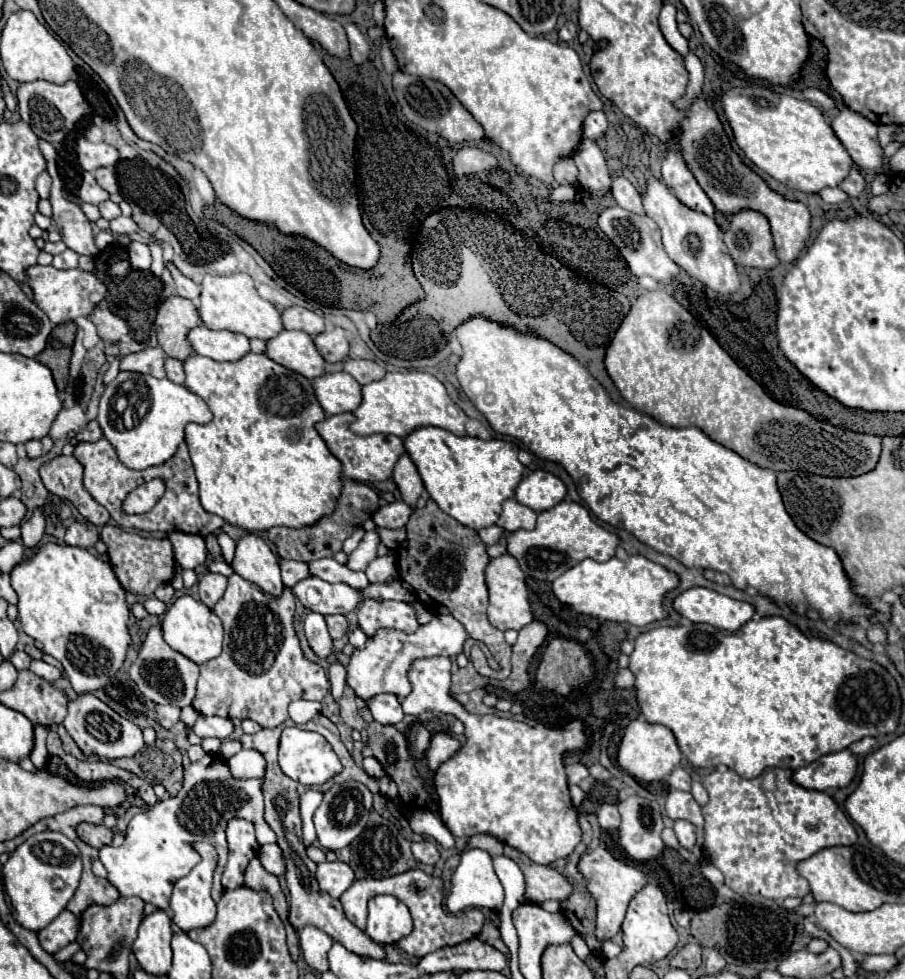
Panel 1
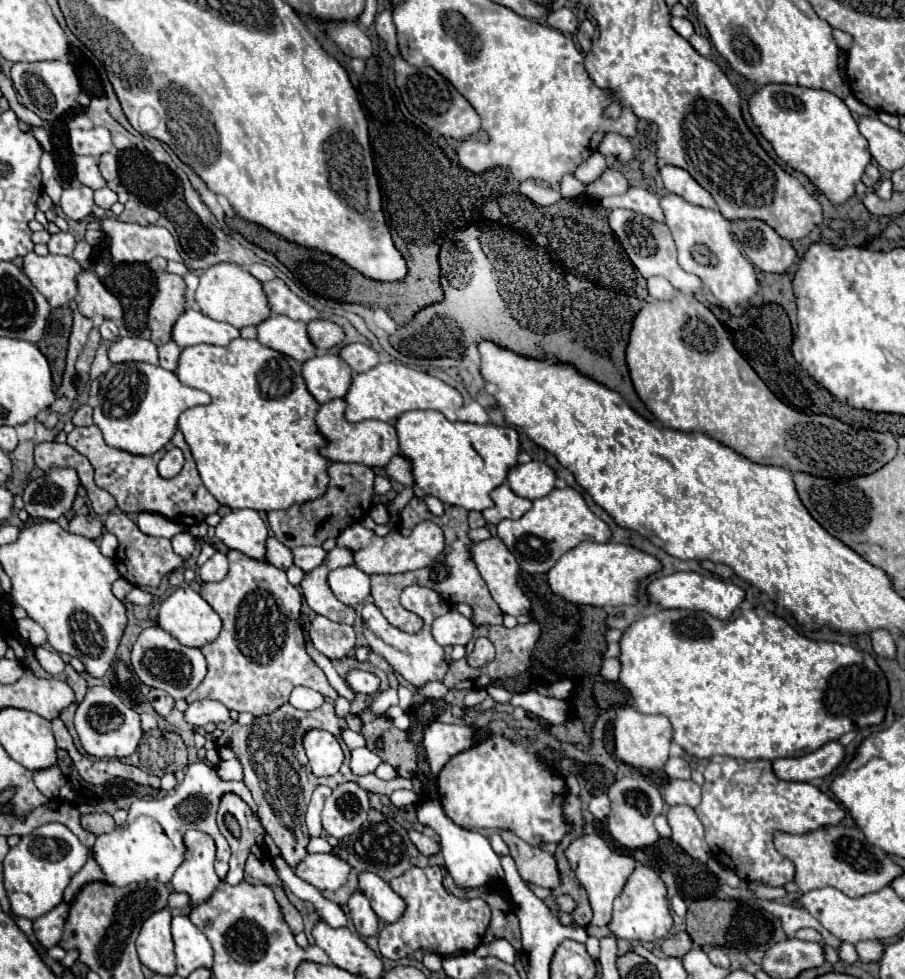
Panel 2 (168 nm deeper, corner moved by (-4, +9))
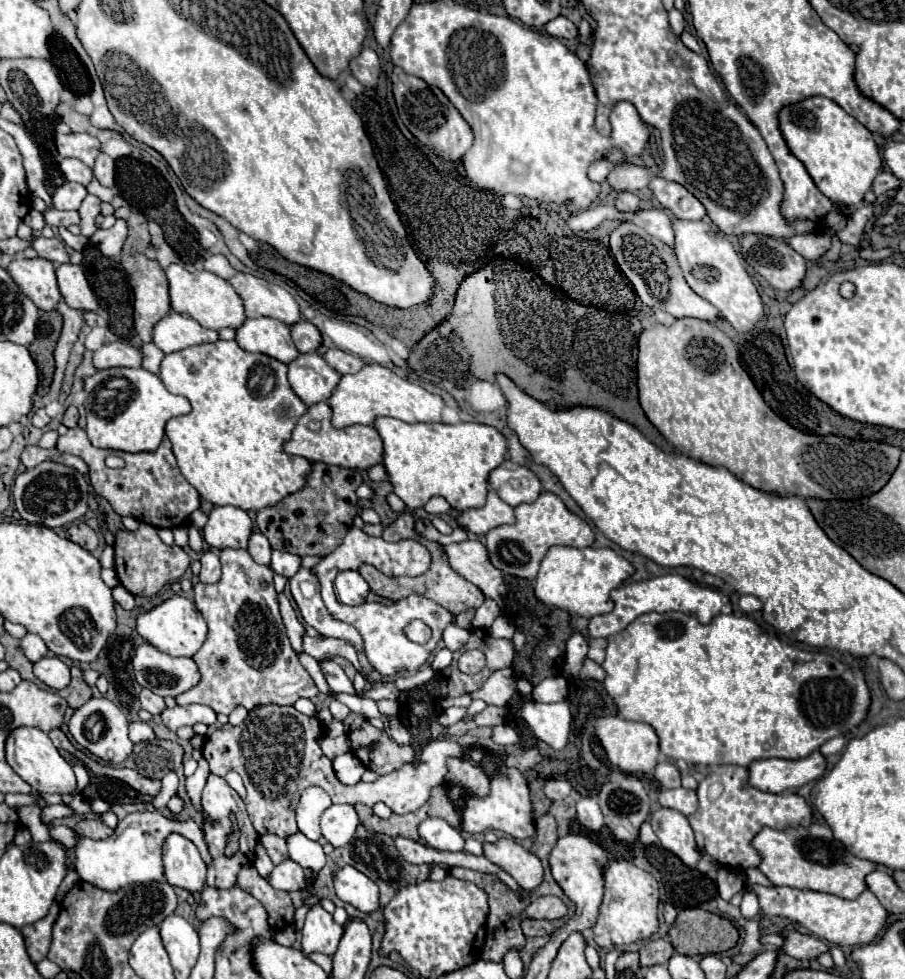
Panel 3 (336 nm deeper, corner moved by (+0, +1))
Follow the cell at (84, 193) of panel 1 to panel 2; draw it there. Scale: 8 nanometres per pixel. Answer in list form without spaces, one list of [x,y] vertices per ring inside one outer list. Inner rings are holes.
[[[77,156],[75,158],[75,168],[77,168],[77,180],[85,186],[89,186],[91,190],[99,190],[105,188],[107,182],[99,172],[97,166],[97,158],[93,156]]]

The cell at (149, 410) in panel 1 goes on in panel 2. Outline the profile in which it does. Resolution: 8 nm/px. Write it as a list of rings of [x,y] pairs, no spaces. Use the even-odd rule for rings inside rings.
[[[123,362],[111,366],[101,380],[99,404],[95,406],[93,420],[109,446],[135,456],[149,456],[167,446],[173,438],[181,412],[209,402],[211,398],[207,392],[181,384],[175,372],[145,362]]]

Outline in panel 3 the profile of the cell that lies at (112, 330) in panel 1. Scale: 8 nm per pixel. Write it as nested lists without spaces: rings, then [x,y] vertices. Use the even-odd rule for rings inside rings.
[[[61,264],[55,268],[57,286],[65,302],[75,310],[99,310],[99,304],[85,280],[81,266],[77,264]],[[69,274],[69,276],[67,276]]]

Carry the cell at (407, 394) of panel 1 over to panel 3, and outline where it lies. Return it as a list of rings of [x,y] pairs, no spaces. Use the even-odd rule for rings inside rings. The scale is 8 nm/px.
[[[365,364],[357,374],[341,376],[327,404],[333,410],[331,424],[335,428],[347,428],[353,424],[373,424],[377,416],[391,416],[403,422],[441,422],[443,400],[425,388],[399,378],[393,370],[379,364]]]

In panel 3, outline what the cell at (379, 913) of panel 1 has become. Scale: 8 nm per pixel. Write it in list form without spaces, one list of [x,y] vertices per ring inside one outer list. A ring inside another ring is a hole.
[[[341,866],[333,874],[333,886],[337,896],[343,902],[353,904],[361,912],[375,912],[379,910],[379,888],[373,880],[369,880],[363,872],[355,870],[353,866]],[[353,876],[359,876],[353,880]]]

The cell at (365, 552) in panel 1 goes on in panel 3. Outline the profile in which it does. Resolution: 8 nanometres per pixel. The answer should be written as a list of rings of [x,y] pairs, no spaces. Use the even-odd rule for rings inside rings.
[[[301,568],[291,580],[289,580],[291,594],[301,610],[301,616],[305,624],[313,626],[321,636],[327,638],[341,638],[345,642],[351,642],[357,652],[363,652],[363,640],[361,634],[351,626],[341,620],[331,618],[327,608],[321,604],[321,594],[319,594],[319,580],[313,576],[311,570]]]

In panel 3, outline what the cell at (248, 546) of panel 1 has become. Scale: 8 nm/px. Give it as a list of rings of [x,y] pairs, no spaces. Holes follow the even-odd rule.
[[[215,506],[203,528],[203,538],[213,548],[247,548],[253,522],[245,510],[235,506]]]

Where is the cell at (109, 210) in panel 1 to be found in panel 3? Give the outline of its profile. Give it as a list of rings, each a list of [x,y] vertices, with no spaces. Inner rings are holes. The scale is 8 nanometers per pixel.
[[[87,194],[85,196],[85,200],[83,200],[83,204],[81,204],[81,208],[77,210],[79,212],[79,216],[81,216],[81,234],[86,238],[91,238],[91,236],[96,231],[95,226],[95,218],[101,214],[101,210],[99,210],[99,198],[97,196],[93,196],[93,194]]]

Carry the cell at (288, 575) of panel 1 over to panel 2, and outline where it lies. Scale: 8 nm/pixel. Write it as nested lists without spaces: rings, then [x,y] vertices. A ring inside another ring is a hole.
[[[269,538],[267,540],[267,560],[269,564],[277,566],[279,570],[289,570],[293,564],[293,558],[291,558],[291,550],[287,546],[283,546],[277,538]]]

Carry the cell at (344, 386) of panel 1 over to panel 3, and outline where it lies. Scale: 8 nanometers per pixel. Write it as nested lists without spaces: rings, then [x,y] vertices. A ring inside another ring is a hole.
[[[317,352],[299,354],[293,362],[287,364],[289,384],[293,392],[307,404],[325,402],[331,396],[331,390],[337,386],[341,374],[333,370]]]

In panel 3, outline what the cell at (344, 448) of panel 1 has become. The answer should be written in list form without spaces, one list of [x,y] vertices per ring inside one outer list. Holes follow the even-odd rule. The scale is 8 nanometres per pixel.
[[[327,402],[313,404],[297,422],[293,436],[283,444],[283,450],[287,454],[303,456],[309,462],[325,462],[335,464],[341,468],[355,468],[355,470],[367,470],[375,464],[381,464],[383,460],[383,442],[381,436],[373,426],[349,426],[345,430],[331,426],[331,408]]]

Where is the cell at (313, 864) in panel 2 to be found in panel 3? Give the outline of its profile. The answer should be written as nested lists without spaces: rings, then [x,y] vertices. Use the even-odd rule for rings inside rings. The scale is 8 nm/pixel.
[[[285,860],[273,868],[273,872],[267,876],[267,882],[277,888],[277,890],[303,890],[305,888],[305,878],[311,874],[311,870],[301,868],[297,862]]]

